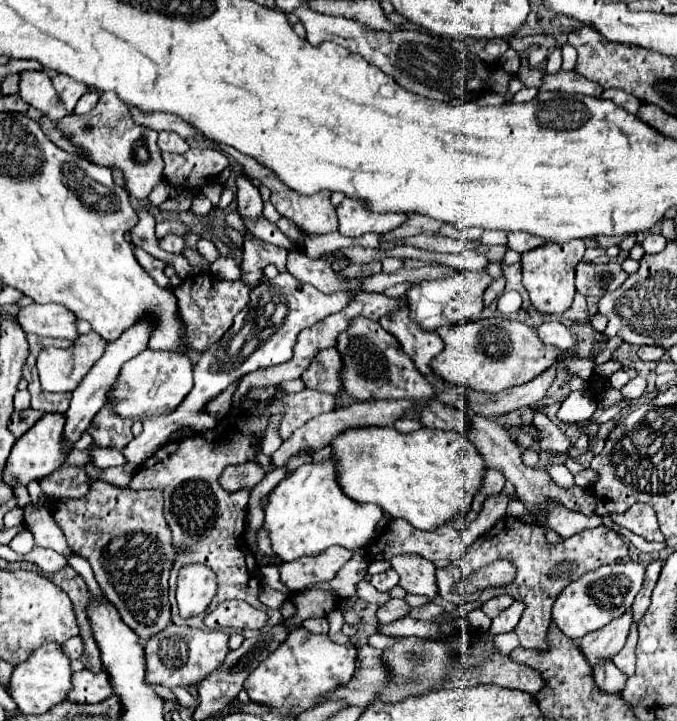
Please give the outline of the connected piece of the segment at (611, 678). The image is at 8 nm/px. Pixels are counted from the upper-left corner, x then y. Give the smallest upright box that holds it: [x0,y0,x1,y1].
[595,660,627,694]

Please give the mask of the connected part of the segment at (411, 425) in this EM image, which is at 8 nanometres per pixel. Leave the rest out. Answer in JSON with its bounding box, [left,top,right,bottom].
[395,418,423,434]

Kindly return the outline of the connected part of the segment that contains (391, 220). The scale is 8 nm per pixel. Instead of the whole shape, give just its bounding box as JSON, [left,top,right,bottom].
[337,198,407,236]

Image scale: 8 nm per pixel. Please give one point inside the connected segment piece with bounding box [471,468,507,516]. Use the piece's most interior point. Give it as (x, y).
(494, 481)

